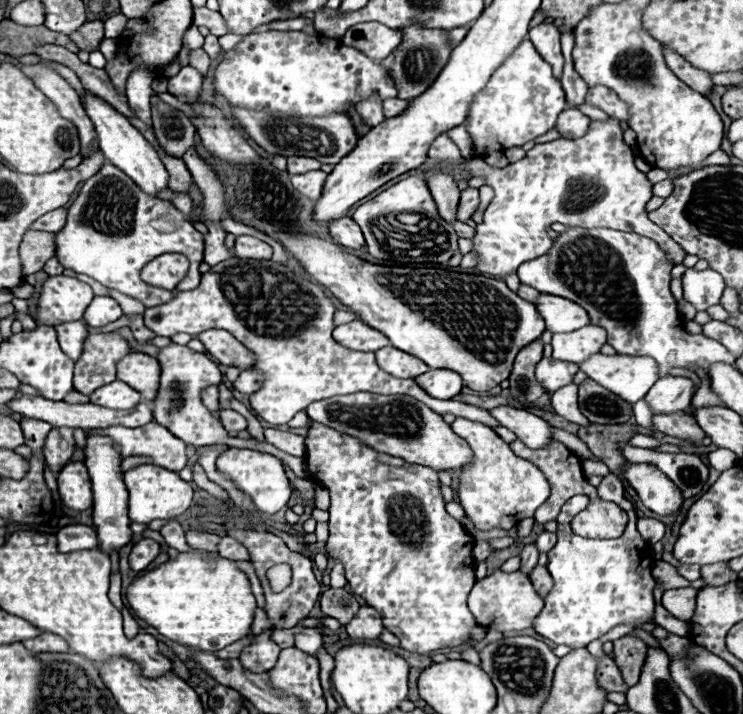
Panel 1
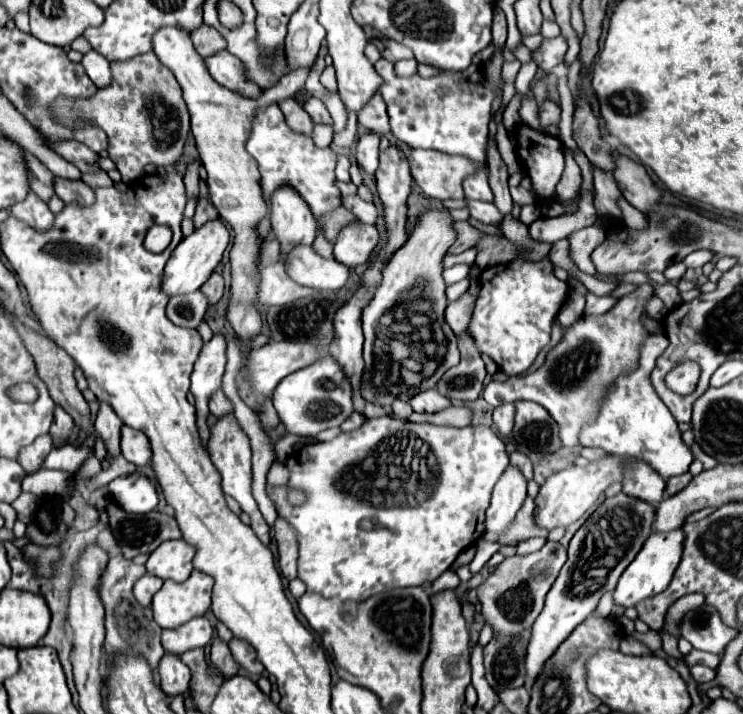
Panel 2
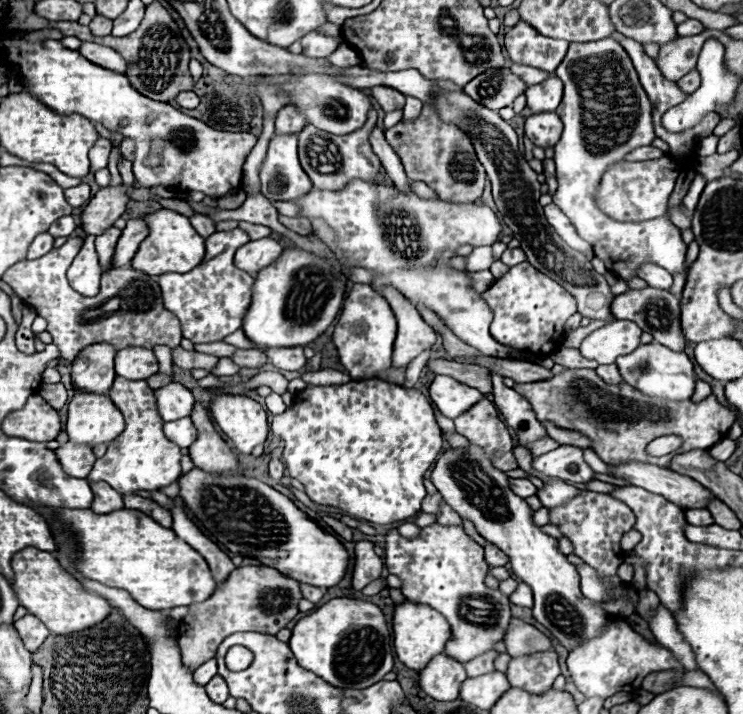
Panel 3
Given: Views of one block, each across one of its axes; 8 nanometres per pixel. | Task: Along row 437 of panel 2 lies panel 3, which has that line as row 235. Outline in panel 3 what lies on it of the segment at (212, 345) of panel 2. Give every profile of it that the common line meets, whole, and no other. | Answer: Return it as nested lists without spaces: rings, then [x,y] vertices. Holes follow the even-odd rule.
[[[204,214],[192,216],[190,222],[192,222],[192,228],[194,228],[202,238],[208,238],[208,236],[216,230],[216,228],[214,228],[214,222],[212,222],[208,216],[204,216]]]

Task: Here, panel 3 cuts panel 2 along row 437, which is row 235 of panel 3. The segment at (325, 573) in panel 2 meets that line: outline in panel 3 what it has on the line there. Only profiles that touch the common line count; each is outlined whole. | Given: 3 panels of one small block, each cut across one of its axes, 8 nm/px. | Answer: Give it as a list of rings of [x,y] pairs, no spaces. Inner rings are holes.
[[[354,180],[340,192],[314,188],[298,198],[296,204],[302,208],[300,216],[324,218],[334,228],[340,248],[356,266],[370,268],[378,274],[372,280],[374,286],[390,284],[412,304],[428,306],[462,342],[486,356],[510,358],[520,354],[520,350],[492,338],[492,310],[480,294],[470,288],[466,272],[446,266],[458,246],[490,246],[498,240],[502,226],[488,206],[482,206],[480,202],[454,204],[444,200],[422,200],[414,192],[402,196],[396,188],[364,180]],[[406,272],[412,272],[414,276],[406,276]]]

